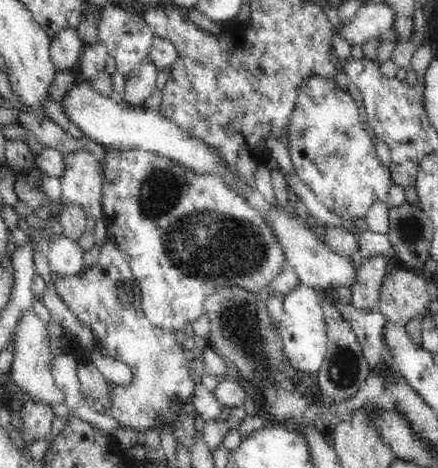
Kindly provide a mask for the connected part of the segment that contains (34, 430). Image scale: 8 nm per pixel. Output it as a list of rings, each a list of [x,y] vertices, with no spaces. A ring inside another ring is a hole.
[[[33,397],[28,399],[27,403],[20,404],[18,411],[29,431],[29,437],[43,438],[50,433],[53,419],[56,417],[53,404],[37,401]]]

